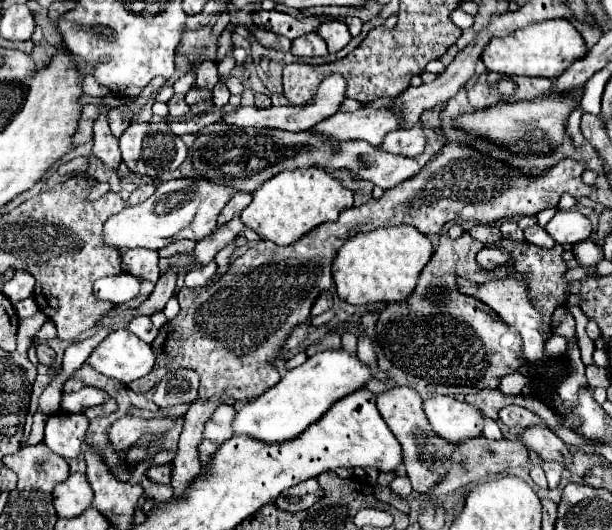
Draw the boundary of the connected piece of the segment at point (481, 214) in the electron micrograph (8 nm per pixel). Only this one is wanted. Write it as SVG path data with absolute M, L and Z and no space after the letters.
M446 143L444 147L440 147L438 153L432 155L432 159L420 169L418 175L398 183L392 189L386 189L380 199L370 199L360 207L350 207L342 211L336 221L318 225L316 229L300 237L294 245L278 247L266 239L258 241L244 255L236 257L228 265L228 271L216 283L200 289L182 287L176 295L180 301L180 313L174 319L166 321L166 325L160 329L158 337L150 345L156 355L154 369L146 377L140 377L126 387L140 395L150 391L170 369L192 367L202 377L200 397L218 397L222 393L230 393L230 397L234 397L236 401L250 401L280 381L280 373L274 365L274 359L282 353L284 343L296 329L296 325L304 323L310 317L310 305L314 303L318 293L330 289L332 285L330 267L344 239L360 231L372 231L388 225L412 225L420 233L430 235L440 233L448 221L488 225L498 219L510 219L514 215L538 215L544 209L556 209L564 193L570 193L574 199L596 193L594 185L586 185L582 181L584 167L586 165L582 161L564 157L562 161L558 161L554 167L548 167L540 175L526 175L516 167L510 167L508 163L492 159L490 155L482 155L470 145Z

